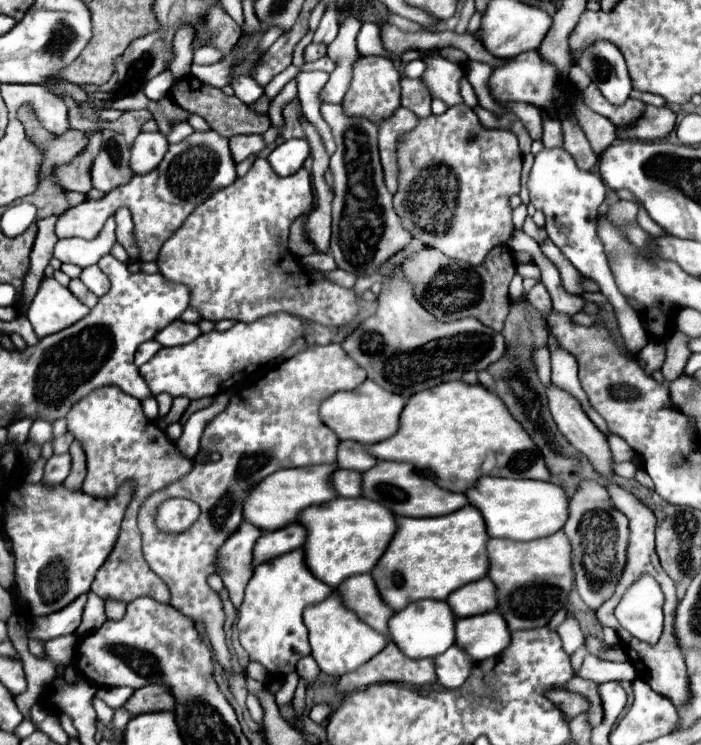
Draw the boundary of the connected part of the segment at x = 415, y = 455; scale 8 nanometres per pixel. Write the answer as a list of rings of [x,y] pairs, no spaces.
[[[462,380],[442,382],[414,394],[402,412],[400,430],[368,450],[378,460],[398,462],[406,458],[404,462],[412,462],[452,492],[466,492],[480,476],[548,480],[548,468],[540,450],[504,408],[500,396],[482,384],[466,384]]]

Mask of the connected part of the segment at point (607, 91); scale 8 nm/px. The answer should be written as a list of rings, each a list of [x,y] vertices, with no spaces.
[[[598,40],[594,46],[582,52],[578,66],[588,72],[592,82],[598,84],[600,92],[610,104],[620,106],[628,100],[632,80],[628,76],[624,56],[614,44]]]

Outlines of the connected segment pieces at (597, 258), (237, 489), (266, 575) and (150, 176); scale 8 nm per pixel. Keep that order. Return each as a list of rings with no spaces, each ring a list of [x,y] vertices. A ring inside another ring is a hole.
[[[544,148],[540,154],[536,154],[530,178],[528,178],[528,190],[530,200],[536,210],[542,210],[546,216],[546,232],[548,238],[562,250],[562,254],[574,264],[574,268],[584,276],[594,280],[600,286],[600,292],[610,300],[618,324],[620,324],[620,336],[624,338],[624,344],[630,352],[638,354],[648,344],[648,334],[642,328],[640,318],[636,312],[628,306],[626,298],[616,288],[614,276],[610,272],[604,246],[596,232],[596,218],[598,218],[598,206],[604,202],[606,184],[602,178],[594,172],[580,170],[574,162],[574,158],[562,150],[562,148]]]
[[[340,344],[310,346],[294,358],[284,360],[276,370],[270,370],[260,378],[260,390],[252,388],[232,396],[228,408],[206,426],[200,446],[208,454],[216,450],[222,458],[218,462],[194,462],[188,476],[160,492],[154,492],[140,508],[138,528],[142,532],[144,558],[168,584],[172,592],[170,604],[176,606],[178,612],[184,612],[192,622],[204,624],[214,656],[226,670],[230,670],[230,654],[224,642],[226,614],[218,592],[208,586],[208,576],[216,574],[218,550],[242,524],[244,500],[260,480],[282,468],[336,462],[336,444],[340,444],[340,438],[324,426],[318,408],[326,396],[332,396],[338,390],[354,390],[364,380],[364,368],[360,368],[340,348]],[[168,498],[186,498],[196,502],[202,510],[198,522],[180,534],[156,528],[156,510]]]
[[[300,548],[258,564],[238,610],[240,644],[248,652],[250,660],[260,662],[272,678],[286,678],[286,674],[294,672],[296,662],[310,654],[308,630],[302,622],[302,612],[306,606],[324,600],[330,592],[332,588],[328,584],[316,580],[316,576],[304,568],[304,552],[300,552]]]
[[[210,130],[210,132],[194,132],[190,138],[186,138],[180,144],[170,144],[168,152],[164,156],[164,160],[158,164],[158,168],[154,168],[148,174],[138,174],[134,176],[128,184],[114,188],[112,192],[108,192],[104,198],[100,200],[86,200],[74,208],[70,208],[66,214],[62,214],[56,222],[56,236],[58,238],[70,238],[70,236],[80,236],[80,238],[94,238],[104,222],[116,214],[118,208],[128,208],[132,210],[132,220],[136,224],[136,240],[140,246],[140,260],[142,262],[154,262],[158,258],[158,252],[164,244],[164,240],[168,240],[168,236],[172,236],[172,232],[176,232],[176,228],[180,228],[180,224],[184,224],[184,220],[194,212],[194,208],[198,204],[202,204],[212,192],[230,186],[236,180],[236,164],[230,156],[228,150],[228,140],[222,138],[218,132]]]

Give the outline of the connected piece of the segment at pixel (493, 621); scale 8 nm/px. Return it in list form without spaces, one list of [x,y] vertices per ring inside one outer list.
[[[500,612],[456,620],[456,646],[468,652],[476,662],[498,656],[510,644],[510,630]]]

